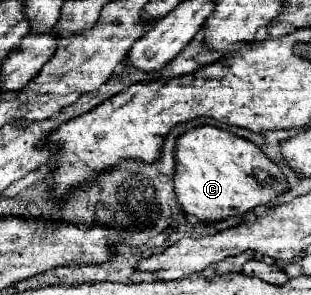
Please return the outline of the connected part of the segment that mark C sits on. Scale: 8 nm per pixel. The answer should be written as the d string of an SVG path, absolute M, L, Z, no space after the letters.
M211 125L191 129L177 139L175 163L177 163L177 169L175 169L173 183L175 183L177 201L187 215L197 217L201 223L215 223L215 221L225 221L229 217L243 217L245 213L253 211L255 207L269 205L277 197L281 197L289 191L283 169L277 163L273 163L269 157L265 157L257 145L253 145L251 141L241 139L225 129L211 127Z

